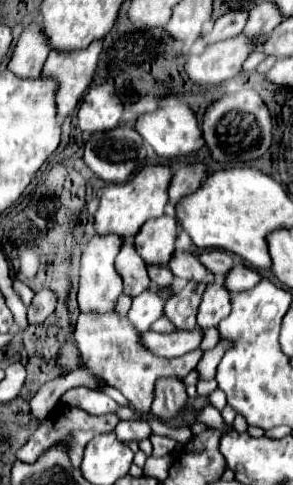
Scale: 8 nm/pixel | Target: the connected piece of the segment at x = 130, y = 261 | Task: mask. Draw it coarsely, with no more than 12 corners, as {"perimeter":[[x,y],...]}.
{"perimeter":[[132,244],[116,258],[124,276],[124,294],[138,296],[148,288],[146,262]]}

